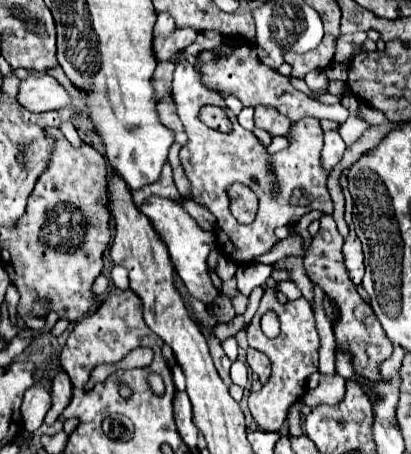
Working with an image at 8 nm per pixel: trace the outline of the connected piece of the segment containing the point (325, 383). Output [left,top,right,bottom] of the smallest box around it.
[302,376,344,406]

